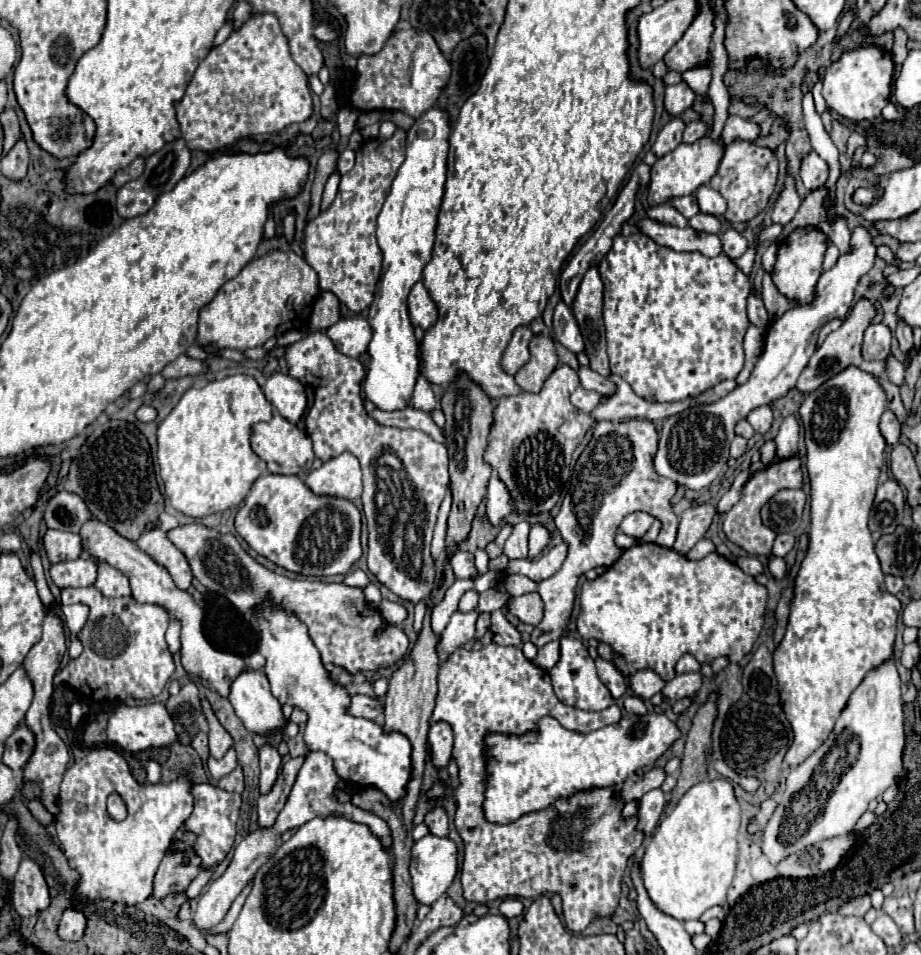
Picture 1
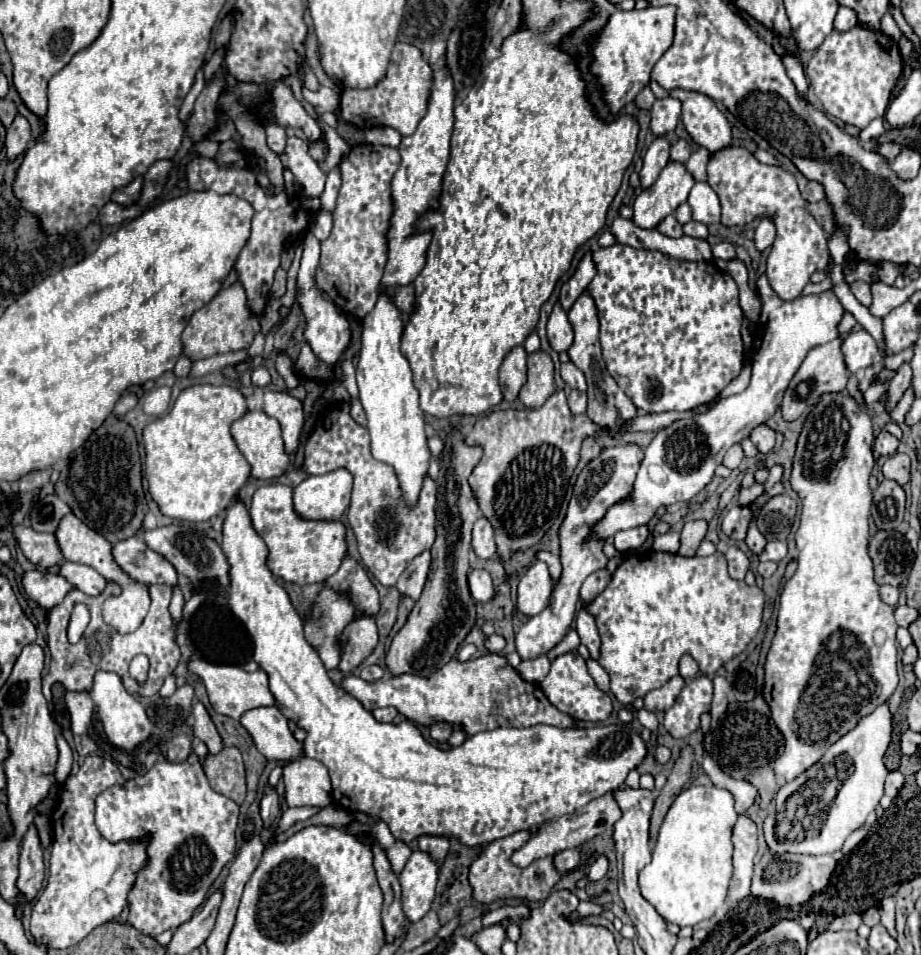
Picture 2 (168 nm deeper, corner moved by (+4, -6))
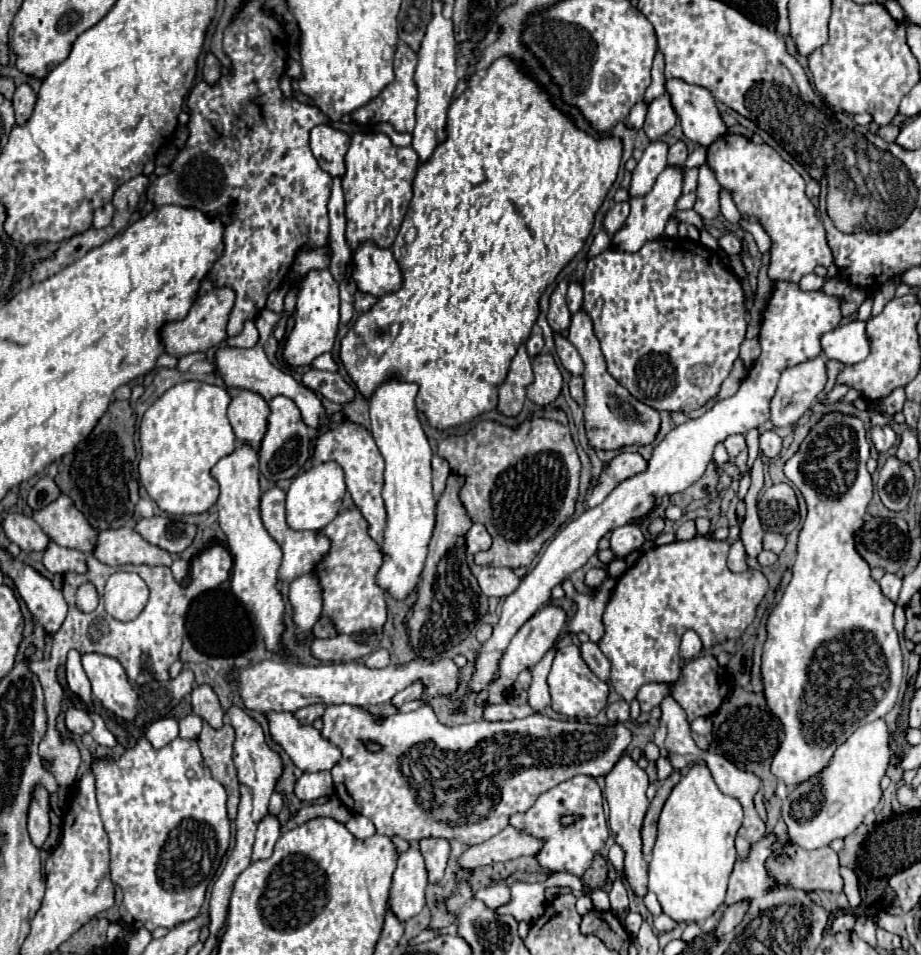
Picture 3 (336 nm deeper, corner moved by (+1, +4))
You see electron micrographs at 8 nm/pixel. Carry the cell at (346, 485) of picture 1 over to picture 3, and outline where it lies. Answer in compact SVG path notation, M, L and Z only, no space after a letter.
M323 462L319 466L313 466L311 470L293 478L293 482L287 490L287 504L285 504L287 526L293 530L319 530L319 528L323 528L325 524L329 524L337 516L343 496L345 496L343 468L337 462Z

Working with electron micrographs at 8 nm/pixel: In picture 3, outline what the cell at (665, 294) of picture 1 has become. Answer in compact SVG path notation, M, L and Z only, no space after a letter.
M659 238L653 242L647 242L639 252L629 254L629 252L617 252L613 248L601 252L599 256L591 258L587 262L587 270L585 270L585 278L583 278L583 312L589 314L591 322L593 322L593 330L595 336L601 344L601 352L605 356L607 362L607 372L621 384L625 386L631 396L635 396L639 402L655 408L655 410L669 410L669 412L693 412L701 406L705 406L711 398L717 396L723 380L729 376L729 370L735 362L735 358L739 356L739 346L745 340L745 328L747 328L747 320L745 320L745 312L743 312L743 288L739 284L739 280L735 278L735 274L721 262L719 252L715 250L707 250L703 244L693 244L693 240L681 240L677 238Z

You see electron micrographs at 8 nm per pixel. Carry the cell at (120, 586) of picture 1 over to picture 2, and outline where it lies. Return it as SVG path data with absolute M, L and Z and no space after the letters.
M64 562L60 566L60 574L88 596L98 596L108 586L108 580L102 574L98 574L94 568L84 564Z

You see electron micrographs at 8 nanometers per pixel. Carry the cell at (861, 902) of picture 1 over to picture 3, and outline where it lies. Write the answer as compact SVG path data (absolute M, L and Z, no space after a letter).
M843 912L835 918L835 922L831 924L831 930L837 934L837 932L851 932L855 926L855 916L849 914L849 912Z

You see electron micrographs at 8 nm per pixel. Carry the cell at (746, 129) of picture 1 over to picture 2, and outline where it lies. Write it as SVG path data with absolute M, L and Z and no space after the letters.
M682 88L670 90L670 96L682 102L682 122L694 142L710 152L718 152L732 144L732 126L710 96Z

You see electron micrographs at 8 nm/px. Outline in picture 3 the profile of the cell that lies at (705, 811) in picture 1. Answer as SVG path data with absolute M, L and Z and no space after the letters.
M693 764L689 772L681 776L679 784L671 790L659 816L659 834L653 846L647 882L647 888L657 894L657 900L669 918L673 918L675 922L703 922L705 918L713 916L715 910L723 904L727 880L737 860L735 834L741 826L741 820L743 820L741 804L731 796L725 796L717 788L705 764Z

